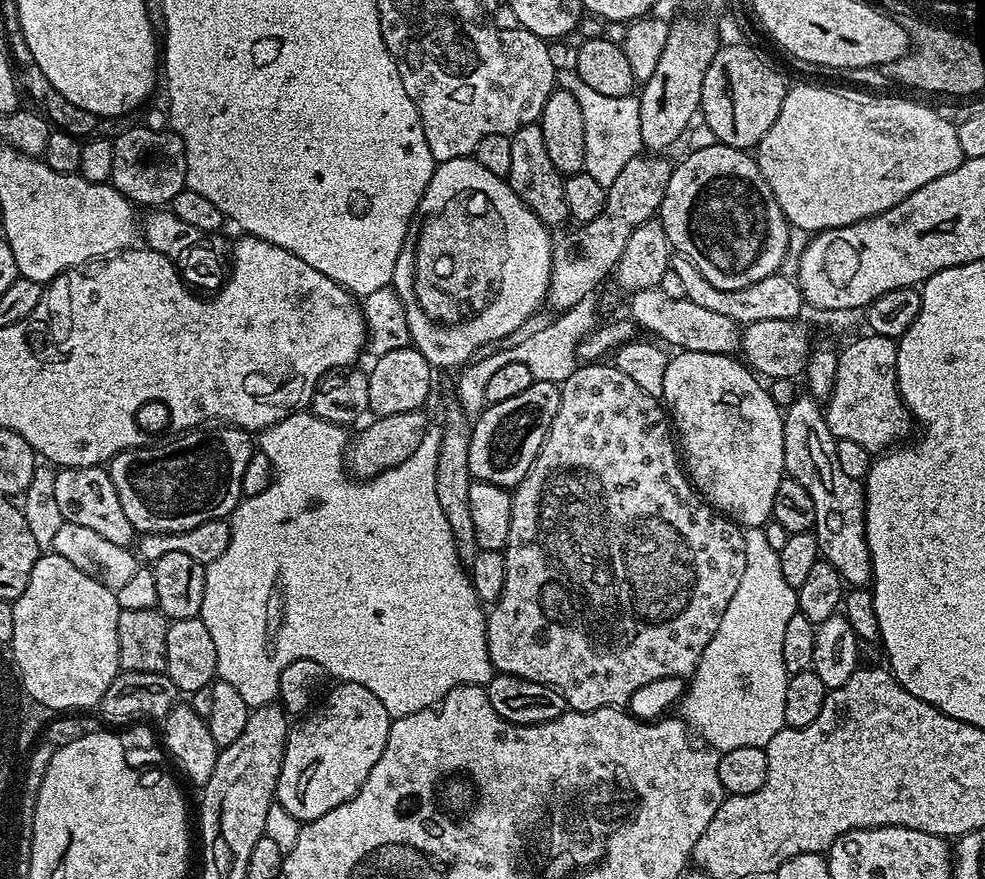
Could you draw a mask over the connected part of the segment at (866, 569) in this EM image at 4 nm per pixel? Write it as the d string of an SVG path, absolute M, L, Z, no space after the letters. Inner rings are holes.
M807 394L797 395L796 401L784 412L785 473L806 486L806 494L814 498L814 531L821 557L838 570L845 585L863 588L872 579L864 529L864 485L851 480L842 466L838 466L836 442L824 420L824 408Z

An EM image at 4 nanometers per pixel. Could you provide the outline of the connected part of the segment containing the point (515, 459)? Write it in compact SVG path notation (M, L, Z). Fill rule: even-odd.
M533 379L531 386L522 390L515 398L506 398L506 402L489 404L479 416L475 417L470 431L470 474L473 480L494 482L494 486L502 486L509 490L528 476L530 466L534 466L534 458L538 458L538 450L542 450L542 442L554 422L554 414L558 414L560 405L560 384Z

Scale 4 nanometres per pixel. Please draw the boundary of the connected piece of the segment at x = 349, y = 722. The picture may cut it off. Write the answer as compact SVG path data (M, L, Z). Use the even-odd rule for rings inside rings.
M340 682L311 712L297 720L300 721L297 724L295 721L288 729L288 740L285 742L285 754L277 780L275 799L279 807L286 809L295 820L307 822L314 818L322 818L326 810L342 806L342 802L354 798L354 794L362 790L362 782L370 778L374 762L378 762L378 758L382 758L382 750L386 750L386 738L392 729L393 719L388 715L386 706L382 706L382 702L374 698L374 694L366 690L366 686Z

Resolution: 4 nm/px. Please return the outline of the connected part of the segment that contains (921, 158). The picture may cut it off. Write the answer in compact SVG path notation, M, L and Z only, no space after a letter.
M796 84L787 89L782 102L782 110L778 110L778 118L774 118L774 126L766 130L754 152L756 165L760 168L762 178L766 178L766 186L774 194L782 214L793 229L801 228L807 234L825 232L831 228L850 226L854 222L862 222L871 216L882 214L898 202L902 202L914 190L926 186L926 182L934 182L934 178L942 178L942 174L950 174L966 157L962 154L962 146L958 146L956 124L946 117L939 116L932 108L919 104L916 100L903 100L900 96L871 96L868 92L859 92L856 88L827 88L824 84Z

